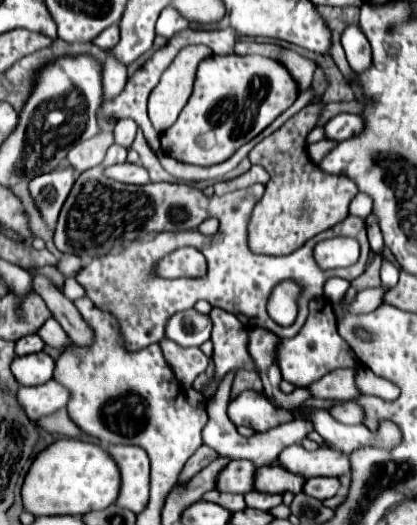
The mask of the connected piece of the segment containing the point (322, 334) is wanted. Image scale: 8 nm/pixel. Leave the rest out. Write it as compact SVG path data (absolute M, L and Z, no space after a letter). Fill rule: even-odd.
M309 305L309 317L303 329L295 339L279 339L279 369L283 379L297 387L307 387L311 381L321 379L323 375L335 369L349 369L357 365L355 353L351 353L349 345L337 333L335 311L331 305Z

